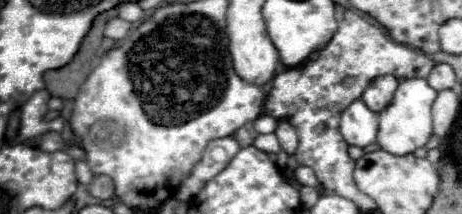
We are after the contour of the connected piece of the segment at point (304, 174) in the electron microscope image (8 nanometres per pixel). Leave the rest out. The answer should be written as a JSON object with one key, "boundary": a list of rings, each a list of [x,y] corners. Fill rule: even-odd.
{"boundary":[[[308,166],[296,168],[296,180],[298,180],[302,186],[318,186],[318,180],[316,180],[316,176],[314,176],[314,170],[308,168]]]}

